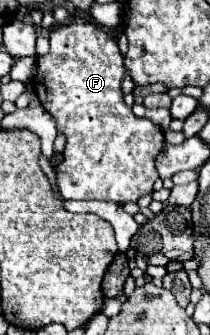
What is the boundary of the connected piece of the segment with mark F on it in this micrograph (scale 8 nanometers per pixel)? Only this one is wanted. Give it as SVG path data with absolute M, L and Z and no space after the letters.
M73 20L69 24L51 30L51 50L37 58L37 74L33 88L41 106L57 120L57 130L67 136L63 162L57 166L57 182L65 200L111 200L117 204L137 202L141 196L153 192L153 182L159 178L155 170L155 156L163 148L163 130L147 118L137 118L123 102L121 78L125 76L123 56L115 38L105 30L85 20Z

